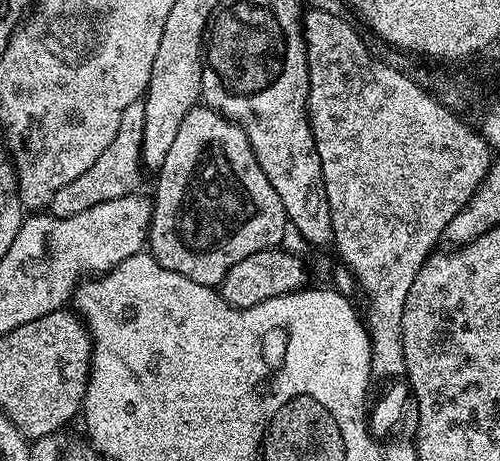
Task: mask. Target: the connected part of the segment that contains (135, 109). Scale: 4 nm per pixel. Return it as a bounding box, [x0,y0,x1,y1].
[49,100,145,217]

